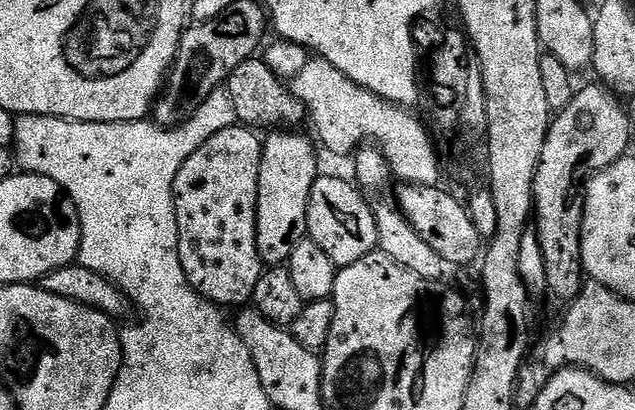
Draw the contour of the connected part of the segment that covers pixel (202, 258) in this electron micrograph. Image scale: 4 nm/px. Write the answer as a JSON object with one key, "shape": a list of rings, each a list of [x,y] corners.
{"shape":[[[236,124],[217,132],[217,136],[209,136],[209,140],[205,140],[205,144],[201,144],[201,148],[197,148],[197,152],[193,152],[193,156],[189,156],[185,160],[185,164],[181,164],[181,172],[177,172],[175,177],[175,215],[177,216],[177,232],[179,233],[181,268],[193,289],[220,308],[228,308],[227,306],[246,307],[254,299],[257,280],[261,280],[265,269],[263,257],[257,248],[257,184],[259,183],[263,142],[255,134],[259,135],[254,129],[248,128],[246,125]]]}

